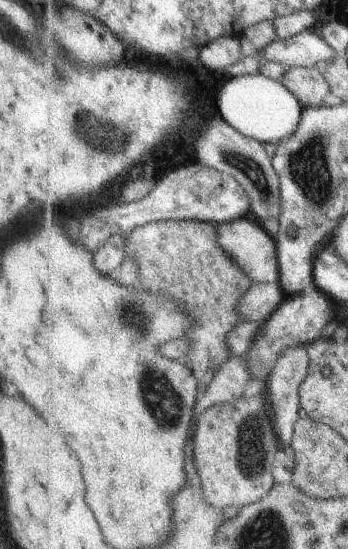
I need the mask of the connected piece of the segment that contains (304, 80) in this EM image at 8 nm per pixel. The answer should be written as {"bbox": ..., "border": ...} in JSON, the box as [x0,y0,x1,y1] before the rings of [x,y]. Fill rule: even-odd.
{"bbox":[282,67,332,108],"border":[[[291,67],[285,72],[282,83],[301,99],[305,108],[325,106],[327,96],[332,93],[325,74],[316,68]]]}

